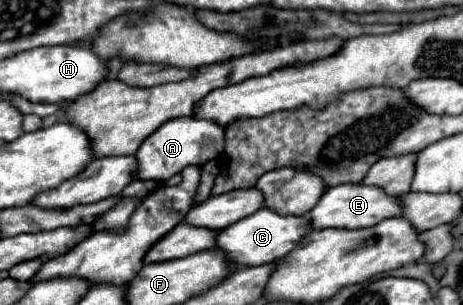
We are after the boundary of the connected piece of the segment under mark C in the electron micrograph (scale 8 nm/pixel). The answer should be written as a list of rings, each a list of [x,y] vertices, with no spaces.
[[[262,207],[252,217],[244,217],[236,225],[230,225],[220,231],[218,235],[218,249],[222,249],[228,259],[236,261],[238,265],[254,267],[264,263],[274,263],[280,257],[286,257],[306,235],[308,235],[308,217],[304,215],[278,215],[276,211]]]

